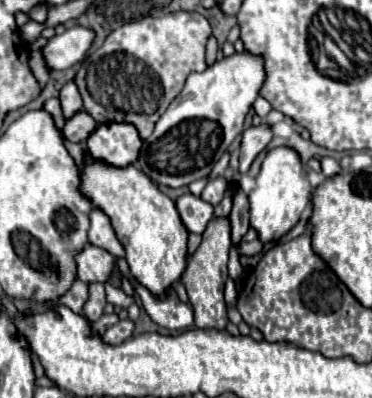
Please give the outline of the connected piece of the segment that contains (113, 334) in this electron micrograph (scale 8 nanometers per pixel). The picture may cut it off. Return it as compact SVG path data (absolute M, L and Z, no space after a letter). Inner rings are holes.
M126 318L126 320L120 320L118 324L110 326L110 328L104 332L102 340L108 342L108 344L120 344L120 342L124 342L126 338L132 336L132 330L134 330L134 322Z

